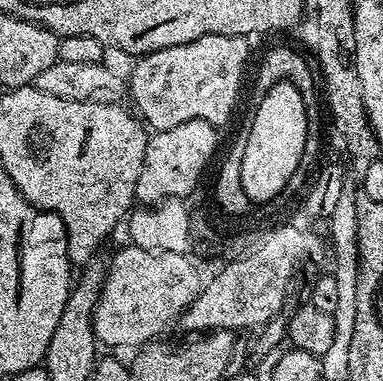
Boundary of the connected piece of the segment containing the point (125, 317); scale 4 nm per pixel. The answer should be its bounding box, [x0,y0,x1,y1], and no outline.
[94,243,203,350]

